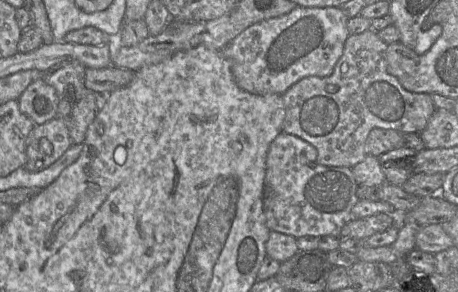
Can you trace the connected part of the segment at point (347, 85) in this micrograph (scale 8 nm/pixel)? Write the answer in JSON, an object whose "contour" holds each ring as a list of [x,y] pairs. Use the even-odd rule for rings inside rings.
{"contour":[[[369,29],[360,34],[349,35],[346,39],[342,56],[337,61],[333,73],[328,77],[309,76],[299,80],[292,85],[284,94],[283,100],[286,110],[285,119],[283,122],[283,131],[287,134],[295,135],[302,140],[307,141],[313,145],[317,150],[317,163],[325,166],[344,166],[353,168],[356,164],[364,160],[367,156],[366,140],[374,128],[393,129],[401,133],[420,133],[427,125],[432,114],[436,110],[432,96],[429,93],[415,93],[405,89],[398,79],[391,75],[387,70],[386,51],[388,44],[386,44],[379,37],[378,33],[373,29]]]}

